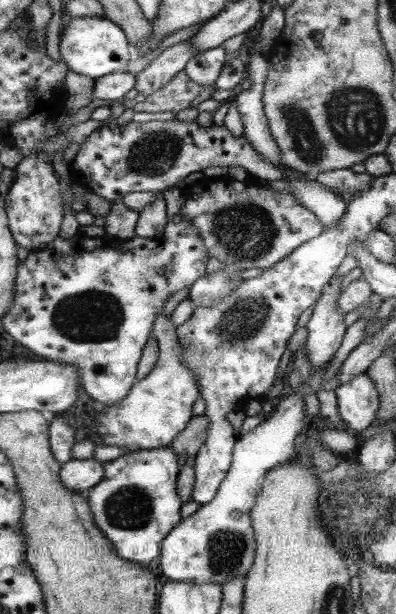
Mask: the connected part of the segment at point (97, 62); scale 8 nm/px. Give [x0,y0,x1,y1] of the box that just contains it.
[60,16,132,80]

